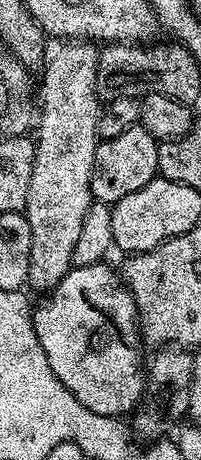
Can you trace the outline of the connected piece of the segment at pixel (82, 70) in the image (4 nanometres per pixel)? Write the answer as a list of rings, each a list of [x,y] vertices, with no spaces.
[[[68,41],[56,56],[49,58],[42,68],[44,80],[40,83],[40,103],[44,108],[38,111],[38,131],[40,139],[35,140],[36,157],[34,173],[30,175],[28,200],[24,206],[24,214],[30,221],[32,245],[30,247],[30,273],[27,286],[39,293],[51,292],[53,287],[72,270],[74,247],[78,245],[78,236],[82,233],[82,225],[86,221],[86,213],[94,202],[92,198],[92,174],[94,173],[94,157],[96,147],[100,144],[100,121],[102,106],[96,96],[96,83],[100,73],[100,51],[88,41]]]

